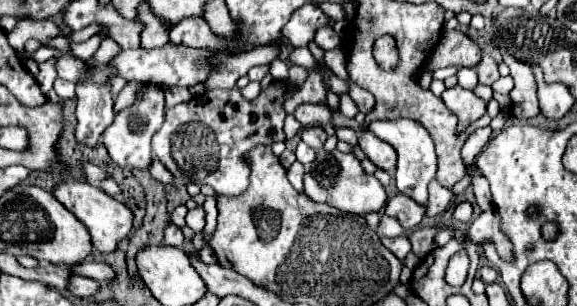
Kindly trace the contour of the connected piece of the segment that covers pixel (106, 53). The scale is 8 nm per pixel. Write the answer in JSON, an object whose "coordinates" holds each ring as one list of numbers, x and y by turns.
{"coordinates":[[106,38,106,40,100,42,100,48,94,52,94,56,90,58,90,62,94,62,94,64,106,64,112,56,116,56,118,50,120,50,120,46,114,40]]}

